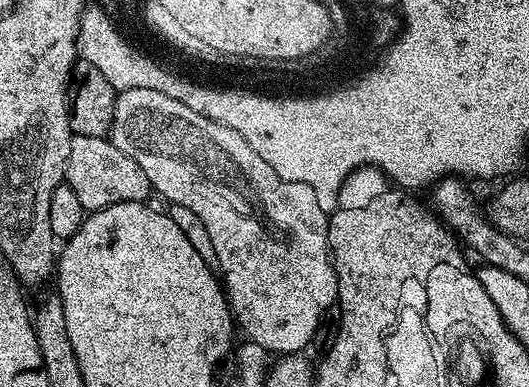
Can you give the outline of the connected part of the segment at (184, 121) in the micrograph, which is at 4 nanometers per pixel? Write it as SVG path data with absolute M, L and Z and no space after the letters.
M159 90L118 91L111 139L119 150L139 162L156 195L158 192L169 204L187 206L187 210L192 210L203 221L203 226L207 226L207 235L215 246L219 279L233 310L236 327L245 331L244 339L263 346L270 354L304 353L325 311L337 303L337 275L329 251L331 220L319 206L315 190L303 182L279 178L279 174L251 150L243 134L211 122L211 118L203 118L203 114L195 114L191 106L167 98L167 94L159 94Z

